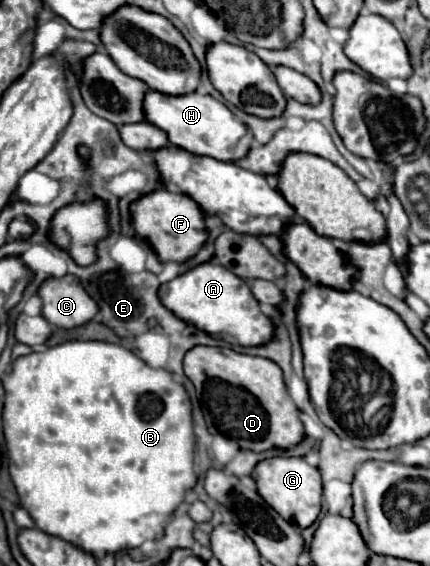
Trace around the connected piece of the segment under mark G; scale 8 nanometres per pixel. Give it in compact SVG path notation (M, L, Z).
M274 457L260 461L256 467L256 487L262 499L282 515L282 519L306 529L322 509L322 477L320 471L308 465L302 457Z

